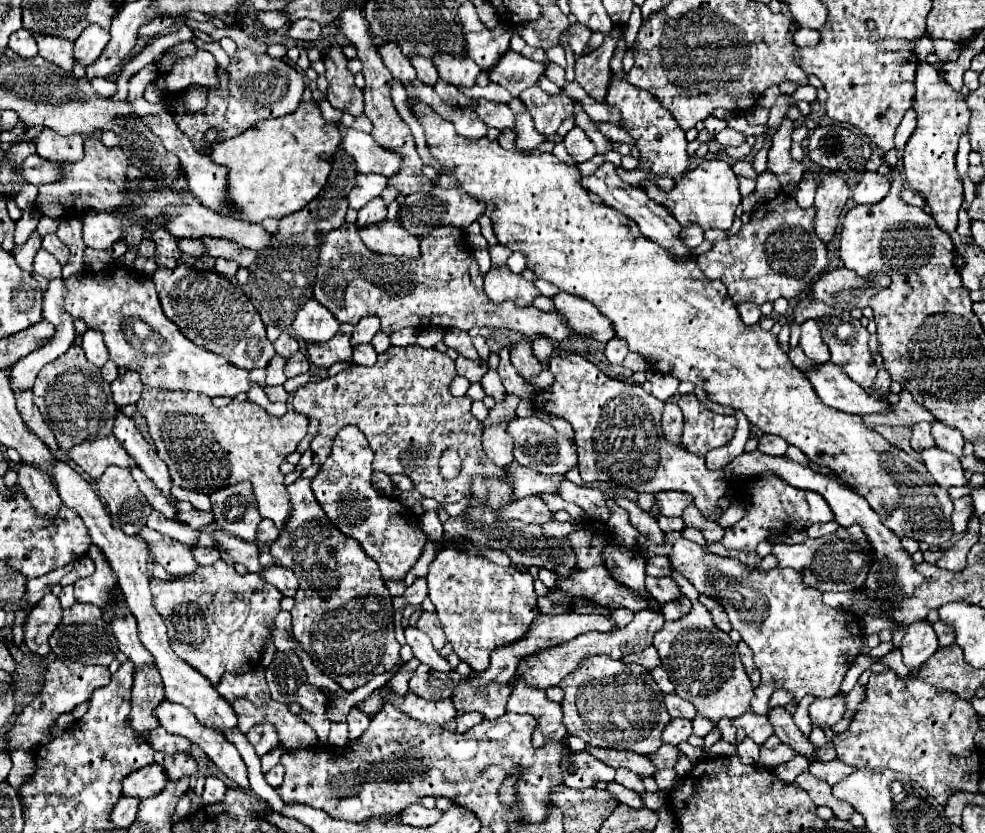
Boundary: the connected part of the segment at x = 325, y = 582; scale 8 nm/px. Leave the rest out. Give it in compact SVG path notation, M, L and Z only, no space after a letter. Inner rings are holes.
M298 478L288 486L292 518L270 546L270 554L294 572L300 568L302 584L290 612L296 640L324 674L338 682L346 692L352 692L372 680L372 676L394 670L398 664L400 644L394 638L392 610L386 610L386 606L392 604L392 598L380 578L378 564L368 558L352 538L346 538L328 522L312 494L310 482L310 478ZM328 552L330 558L324 564L324 554ZM316 554L322 556L322 562L310 566L308 558L314 558Z

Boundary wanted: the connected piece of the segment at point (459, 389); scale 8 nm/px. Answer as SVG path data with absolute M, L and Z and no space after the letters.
M456 376L456 378L452 380L450 394L452 394L452 396L464 396L466 390L468 390L468 386L470 386L470 380L468 380L468 378L464 378L464 376Z

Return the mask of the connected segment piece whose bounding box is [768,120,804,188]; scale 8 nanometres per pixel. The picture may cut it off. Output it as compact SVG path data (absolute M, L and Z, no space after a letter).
M782 120L780 130L774 134L772 148L768 152L768 172L772 172L780 186L786 188L790 184L798 184L804 174L804 166L790 156L790 144L792 144L792 120Z

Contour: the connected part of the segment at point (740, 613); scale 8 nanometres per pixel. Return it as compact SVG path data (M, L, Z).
M678 538L672 544L672 552L668 554L672 568L678 570L700 594L708 594L716 602L720 602L732 622L732 628L740 632L742 640L748 644L748 648L754 652L754 664L762 674L760 686L756 688L756 694L752 698L752 712L766 714L768 712L768 700L774 690L784 688L792 694L792 702L800 702L806 694L812 694L816 698L828 698L838 694L838 686L848 672L850 664L860 656L880 656L876 648L864 646L864 632L860 628L860 618L856 622L856 614L850 610L840 612L826 606L822 602L822 592L810 586L804 586L800 574L792 568L774 568L774 570L748 570L742 562L736 558L722 558L716 554L706 554L698 544Z

